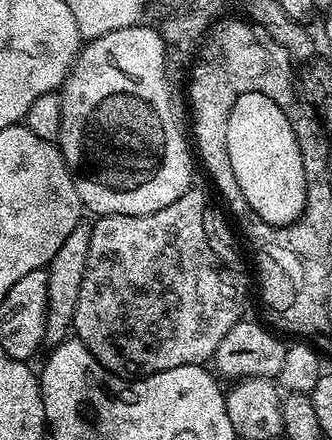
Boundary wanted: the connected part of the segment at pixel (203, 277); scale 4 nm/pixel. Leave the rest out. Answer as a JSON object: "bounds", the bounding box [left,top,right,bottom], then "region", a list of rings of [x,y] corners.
{"bounds":[72,186,239,378],"region":[[[191,186],[184,194],[180,194],[180,198],[176,198],[176,202],[172,202],[172,206],[164,206],[164,210],[156,210],[152,214],[140,214],[139,216],[129,216],[128,214],[112,214],[111,216],[100,216],[93,221],[90,229],[90,241],[88,242],[88,262],[84,266],[84,278],[80,282],[80,298],[76,302],[76,310],[74,311],[74,318],[72,321],[72,332],[77,339],[82,341],[83,346],[89,350],[90,353],[97,358],[100,366],[104,366],[110,372],[115,372],[118,376],[123,378],[141,378],[144,376],[151,376],[154,372],[163,372],[164,370],[172,370],[176,366],[192,366],[193,364],[205,365],[207,362],[213,361],[214,352],[218,345],[224,339],[224,334],[236,326],[239,320],[236,318],[238,313],[238,296],[234,296],[234,288],[230,288],[223,276],[218,276],[218,268],[214,268],[214,256],[210,256],[210,248],[206,248],[206,236],[202,236],[202,207],[208,202],[208,196],[202,188],[198,186]]]}

